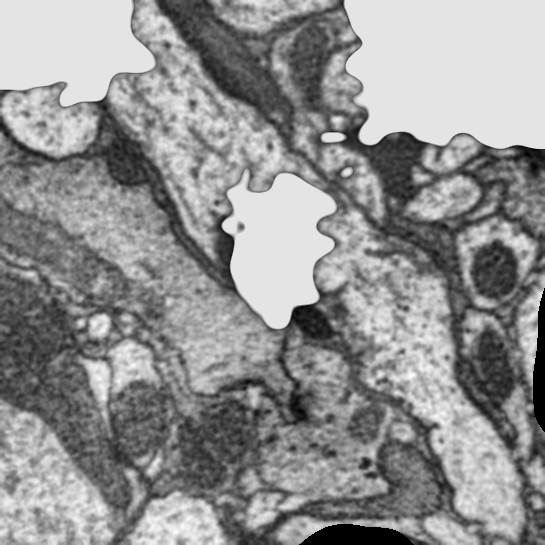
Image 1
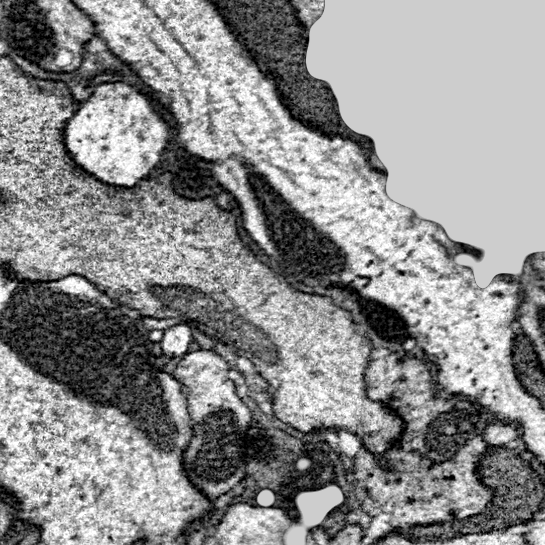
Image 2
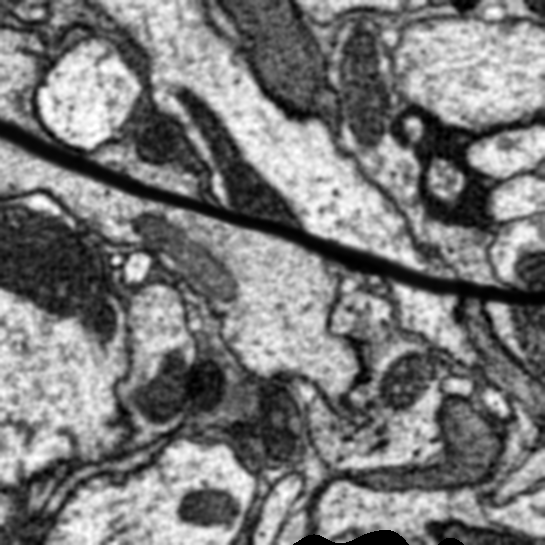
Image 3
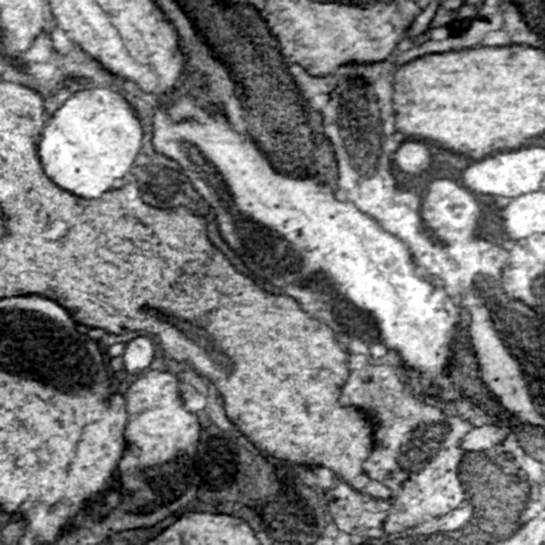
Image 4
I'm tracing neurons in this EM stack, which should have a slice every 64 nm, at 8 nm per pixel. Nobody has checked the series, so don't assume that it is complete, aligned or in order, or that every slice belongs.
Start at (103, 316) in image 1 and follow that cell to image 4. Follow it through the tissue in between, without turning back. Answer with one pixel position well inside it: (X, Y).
(140, 352)

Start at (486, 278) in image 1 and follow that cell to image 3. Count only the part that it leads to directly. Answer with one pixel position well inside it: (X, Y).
(542, 257)

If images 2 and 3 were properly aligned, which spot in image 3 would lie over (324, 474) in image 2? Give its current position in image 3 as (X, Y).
(275, 412)

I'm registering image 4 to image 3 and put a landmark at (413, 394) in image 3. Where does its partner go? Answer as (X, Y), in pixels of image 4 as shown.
(424, 458)

